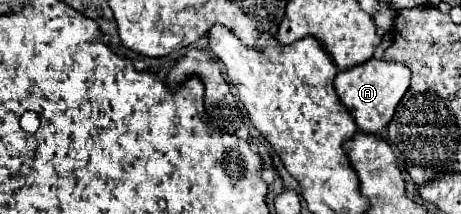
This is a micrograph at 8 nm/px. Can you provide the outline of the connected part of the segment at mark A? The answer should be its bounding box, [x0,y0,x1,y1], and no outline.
[334,59,410,133]

